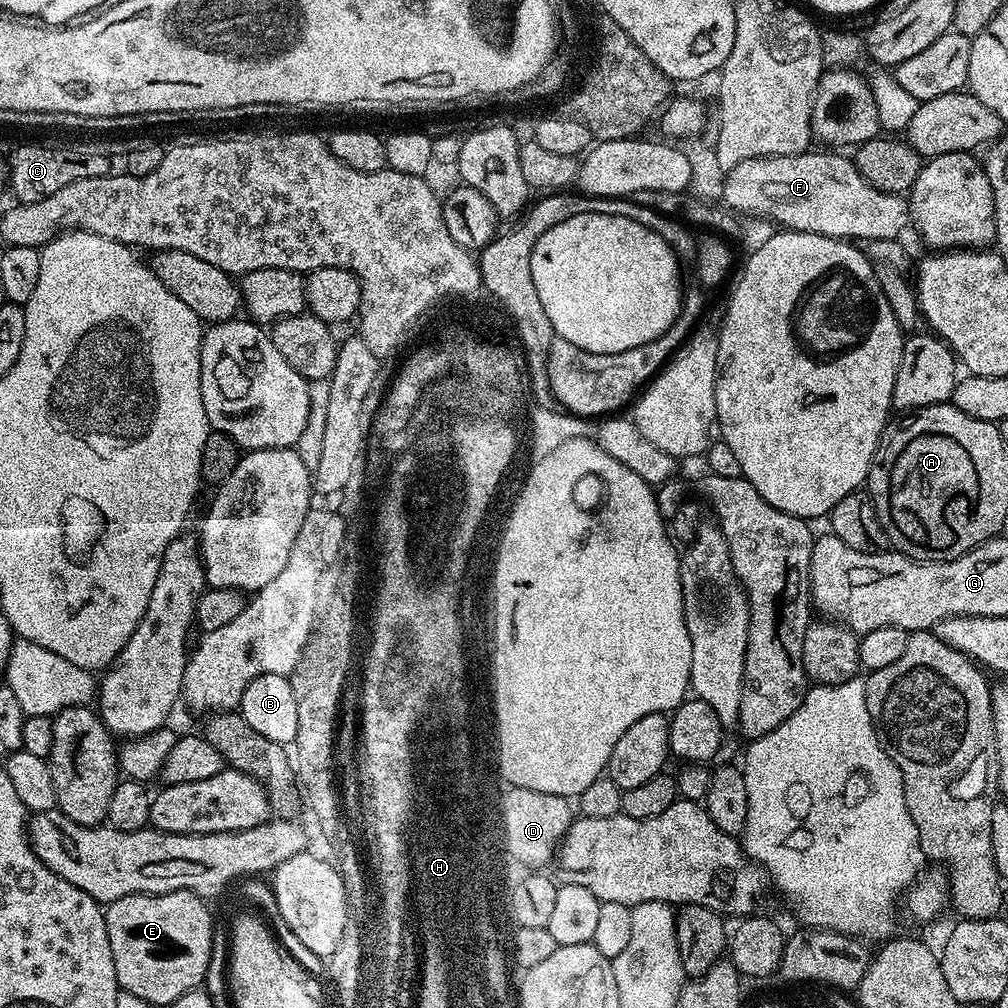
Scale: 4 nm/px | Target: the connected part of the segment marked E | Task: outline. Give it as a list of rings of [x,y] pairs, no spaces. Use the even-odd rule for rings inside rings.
[[[183,891],[160,895],[132,895],[118,898],[104,908],[106,934],[110,938],[110,954],[114,954],[114,970],[123,991],[138,994],[146,1002],[167,1006],[182,994],[197,991],[205,983],[211,960],[214,922],[212,912],[203,899],[193,892]]]

